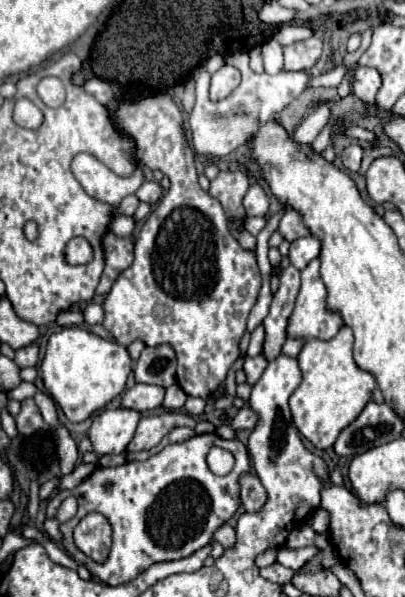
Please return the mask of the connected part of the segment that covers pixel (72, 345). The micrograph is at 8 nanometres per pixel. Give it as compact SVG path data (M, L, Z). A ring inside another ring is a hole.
M63 328L49 336L39 378L69 422L83 422L125 390L131 358L125 346L103 340L85 328Z

